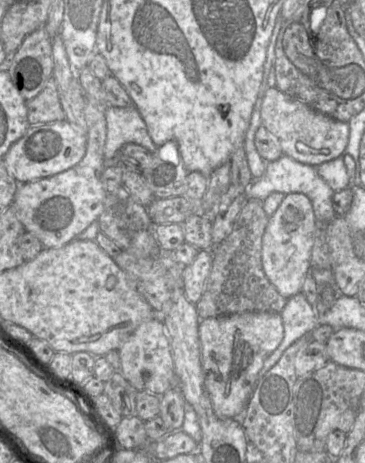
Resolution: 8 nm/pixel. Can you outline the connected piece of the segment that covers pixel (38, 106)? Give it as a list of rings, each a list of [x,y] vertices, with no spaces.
[[[51,76],[44,89],[27,101],[29,125],[48,124],[65,119],[55,79]]]

